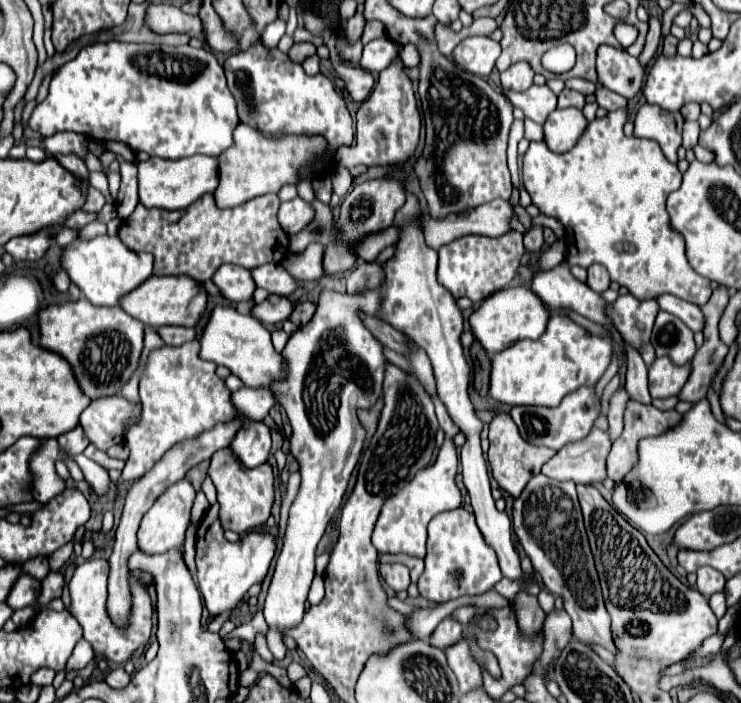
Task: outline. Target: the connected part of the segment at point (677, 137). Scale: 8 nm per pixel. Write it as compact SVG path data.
M645 103L635 117L635 137L657 141L665 157L673 163L677 163L677 149L681 147L681 127L681 113L669 113L649 103Z

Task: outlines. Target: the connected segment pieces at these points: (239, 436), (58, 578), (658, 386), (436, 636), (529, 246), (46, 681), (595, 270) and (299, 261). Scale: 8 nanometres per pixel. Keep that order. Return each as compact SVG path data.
M243 413L237 415L241 421L239 431L235 433L229 449L239 457L239 461L253 469L267 461L269 449L271 449L271 435L269 427L263 421L253 421L251 417L245 417Z
M51 571L51 573L43 579L43 587L41 587L41 593L39 593L37 603L41 603L41 605L49 603L51 599L55 599L55 597L61 595L61 589L63 589L63 575Z
M659 357L649 367L649 391L651 397L673 397L681 391L691 375L691 361L687 365L675 365L669 357Z
M445 617L439 627L433 631L433 635L429 637L431 645L437 645L439 649L447 649L449 645L457 643L461 639L461 623L455 617Z
M533 227L531 231L525 233L525 249L531 255L539 255L541 253L541 249L543 249L543 233L541 233L541 227Z
M41 667L41 669L37 669L37 671L31 675L31 683L35 683L35 685L51 685L53 677L55 677L55 671L53 671L53 669Z
M591 265L587 271L589 271L587 285L589 285L593 291L603 293L603 291L609 289L611 279L609 279L609 273L605 273L605 267L601 267L601 265Z
M311 243L303 253L299 253L297 257L289 255L283 261L283 267L297 279L297 281L315 281L323 275L323 267L321 267L321 253L323 253L323 245L321 243Z

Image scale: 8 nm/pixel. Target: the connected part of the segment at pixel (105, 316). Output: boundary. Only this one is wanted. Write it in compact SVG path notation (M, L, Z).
M85 297L65 305L51 305L39 313L41 347L63 355L83 389L91 399L117 395L121 385L129 381L143 345L143 325L121 307L97 307Z

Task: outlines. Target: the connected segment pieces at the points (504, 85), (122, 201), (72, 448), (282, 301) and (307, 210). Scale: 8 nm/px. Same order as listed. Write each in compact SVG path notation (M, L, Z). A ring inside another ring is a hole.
M519 61L501 73L501 89L527 91L531 85L533 85L533 69L525 61Z
M117 157L121 159L121 189L119 189L119 201L117 201L117 217L119 219L125 219L129 217L137 203L139 203L139 181L137 181L137 165L135 163L125 163L123 157Z
M79 424L75 429L62 435L62 444L70 456L75 456L77 453L83 453L83 449L89 445L89 441L85 441L85 433Z
M271 295L267 301L253 307L253 317L261 323L283 323L291 317L295 303L281 295Z
M295 197L293 201L281 205L279 221L289 235L295 235L313 221L313 205L303 201L301 197Z

